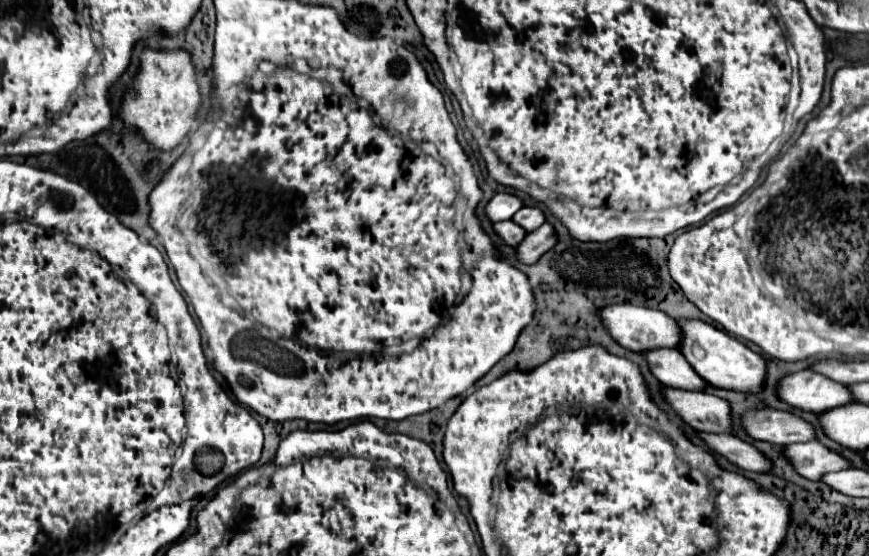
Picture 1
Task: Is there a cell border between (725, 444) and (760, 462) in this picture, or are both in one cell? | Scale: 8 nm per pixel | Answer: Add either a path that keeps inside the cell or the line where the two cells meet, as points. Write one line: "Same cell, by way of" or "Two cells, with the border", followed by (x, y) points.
Same cell, by way of (743, 447)

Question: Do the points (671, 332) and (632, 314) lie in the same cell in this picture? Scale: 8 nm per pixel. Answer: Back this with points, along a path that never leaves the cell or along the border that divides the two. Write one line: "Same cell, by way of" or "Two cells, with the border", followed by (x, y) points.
Same cell, by way of (652, 325)

